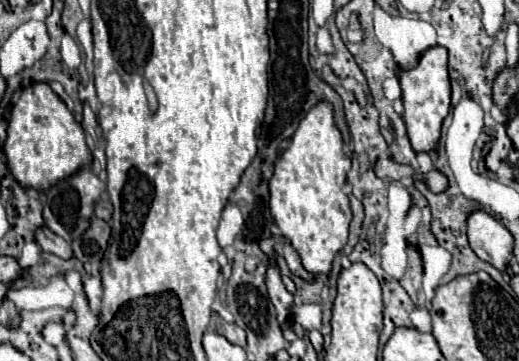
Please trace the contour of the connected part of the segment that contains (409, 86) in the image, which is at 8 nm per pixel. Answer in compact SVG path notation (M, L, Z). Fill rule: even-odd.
M433 46L425 50L417 66L399 72L399 84L403 90L403 120L407 126L407 134L411 138L411 146L415 152L419 150L433 150L437 146L443 118L449 114L451 108L451 86L447 74L447 50L443 46Z

